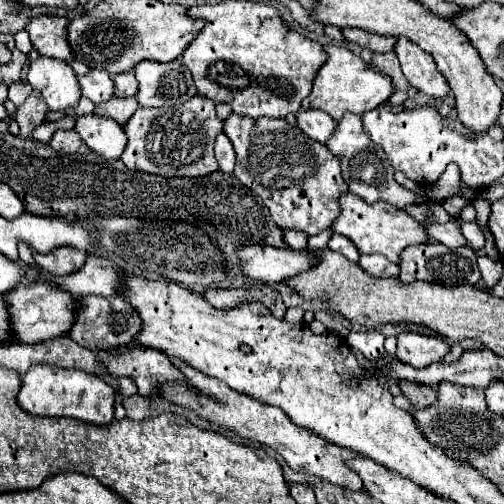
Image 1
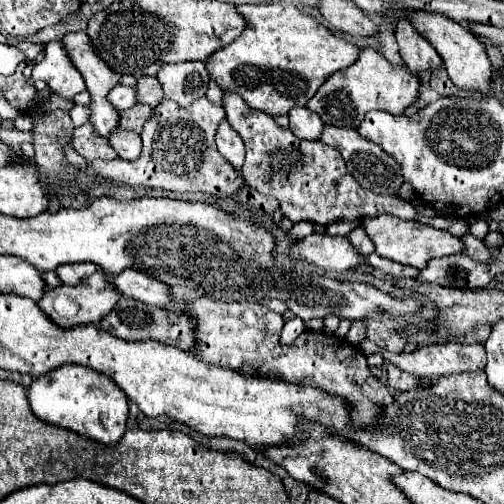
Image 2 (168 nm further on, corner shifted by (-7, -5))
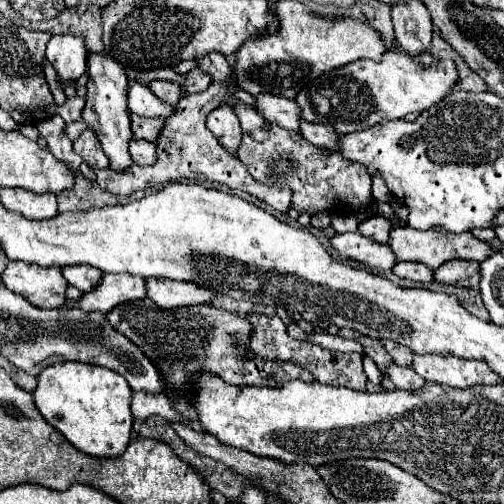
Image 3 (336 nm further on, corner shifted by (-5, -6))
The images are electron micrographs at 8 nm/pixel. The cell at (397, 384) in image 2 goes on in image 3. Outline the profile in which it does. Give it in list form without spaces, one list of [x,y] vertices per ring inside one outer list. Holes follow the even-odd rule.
[[[342,328],[338,334],[344,336],[344,338],[352,338],[352,340],[356,340],[356,342],[360,342],[362,348],[364,348],[364,354],[370,356],[370,358],[378,364],[380,370],[386,370],[386,364],[392,362],[392,358],[388,356],[388,352],[384,350],[384,346],[382,346],[380,340],[374,340],[374,338],[362,336],[362,334],[358,334],[358,332],[350,330],[350,328]]]

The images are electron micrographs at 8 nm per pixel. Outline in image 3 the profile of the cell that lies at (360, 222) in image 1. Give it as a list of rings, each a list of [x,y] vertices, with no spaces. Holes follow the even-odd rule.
[[[396,226],[396,228],[390,232],[388,244],[390,244],[390,248],[394,250],[398,262],[400,262],[400,260],[424,262],[424,264],[428,264],[432,270],[436,270],[438,266],[442,266],[442,264],[448,262],[448,260],[476,260],[476,262],[482,262],[482,260],[490,258],[490,254],[496,254],[496,252],[498,252],[496,246],[474,238],[470,232],[454,234],[454,232],[448,232],[448,230],[442,230],[440,226],[434,226],[434,228],[430,228],[430,230],[414,230],[414,228],[410,228],[410,226],[404,226],[404,228]]]

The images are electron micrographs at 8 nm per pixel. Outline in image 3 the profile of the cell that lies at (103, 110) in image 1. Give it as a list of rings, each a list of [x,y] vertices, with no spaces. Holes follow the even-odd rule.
[[[132,114],[132,132],[136,138],[144,138],[148,142],[156,142],[158,134],[162,132],[164,120],[162,118],[142,118]]]

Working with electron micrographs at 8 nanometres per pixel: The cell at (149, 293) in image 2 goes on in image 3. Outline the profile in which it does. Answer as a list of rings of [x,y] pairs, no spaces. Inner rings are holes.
[[[146,278],[146,290],[148,290],[148,298],[162,308],[208,304],[216,296],[216,292],[200,284],[178,282],[168,278]]]

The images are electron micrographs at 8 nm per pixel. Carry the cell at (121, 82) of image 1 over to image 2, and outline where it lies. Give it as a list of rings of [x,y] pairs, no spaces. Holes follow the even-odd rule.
[[[140,77],[136,83],[136,97],[140,103],[156,107],[162,101],[160,83],[156,81],[156,77]]]

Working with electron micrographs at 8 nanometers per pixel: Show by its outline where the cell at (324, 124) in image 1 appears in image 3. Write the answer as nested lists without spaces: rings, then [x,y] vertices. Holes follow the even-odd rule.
[[[258,94],[254,108],[266,116],[268,122],[274,122],[286,130],[298,132],[300,128],[300,110],[294,100],[278,98],[272,94]]]

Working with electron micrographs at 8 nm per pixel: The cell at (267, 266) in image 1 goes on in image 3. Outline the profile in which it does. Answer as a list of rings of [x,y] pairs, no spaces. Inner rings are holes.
[[[360,232],[336,234],[332,238],[332,246],[340,256],[354,258],[372,270],[386,272],[386,270],[392,270],[398,262],[388,244],[378,244],[372,238],[362,236]]]

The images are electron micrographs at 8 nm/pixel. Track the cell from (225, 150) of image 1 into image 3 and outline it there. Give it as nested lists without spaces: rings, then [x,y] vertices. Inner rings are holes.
[[[226,104],[218,106],[206,116],[206,126],[228,152],[232,154],[238,152],[242,134],[240,134],[240,122],[238,122],[238,116],[234,114],[234,108]]]

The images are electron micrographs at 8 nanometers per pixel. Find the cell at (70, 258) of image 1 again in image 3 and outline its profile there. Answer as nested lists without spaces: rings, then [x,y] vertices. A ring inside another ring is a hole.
[[[66,266],[62,274],[72,286],[82,292],[94,290],[94,286],[98,286],[98,278],[102,278],[102,272],[94,270],[92,266]]]

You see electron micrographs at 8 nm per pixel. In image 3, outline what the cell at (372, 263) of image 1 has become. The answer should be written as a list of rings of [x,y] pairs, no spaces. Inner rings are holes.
[[[398,262],[394,266],[394,274],[400,278],[414,280],[414,282],[432,282],[434,280],[432,268],[428,268],[422,262]]]

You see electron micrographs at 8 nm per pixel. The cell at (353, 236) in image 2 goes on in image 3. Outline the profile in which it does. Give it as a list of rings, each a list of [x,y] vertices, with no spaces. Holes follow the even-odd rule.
[[[372,216],[368,220],[364,220],[358,230],[368,236],[368,238],[374,238],[376,242],[388,242],[388,236],[390,236],[390,230],[392,230],[392,222],[390,218],[384,218],[384,216]]]

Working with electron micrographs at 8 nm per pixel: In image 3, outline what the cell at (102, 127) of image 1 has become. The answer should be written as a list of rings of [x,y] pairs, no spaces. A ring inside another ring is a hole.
[[[130,140],[130,154],[138,166],[148,166],[156,162],[156,144],[146,140]]]

